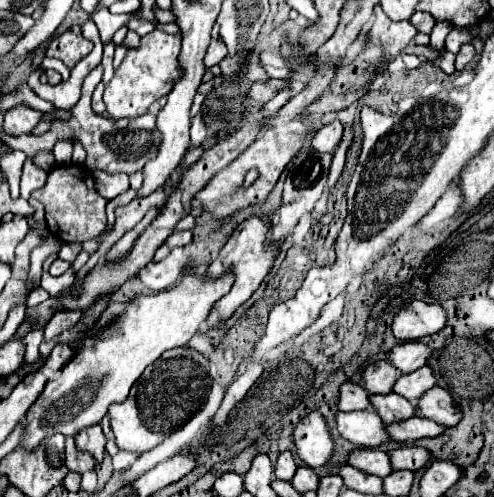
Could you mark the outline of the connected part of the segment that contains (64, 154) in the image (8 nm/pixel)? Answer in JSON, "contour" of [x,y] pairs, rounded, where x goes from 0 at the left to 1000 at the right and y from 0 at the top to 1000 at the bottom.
{"contour":[[[119,282],[119,286],[111,290],[107,310],[111,310],[115,334],[136,334],[136,330],[144,326],[144,302],[148,302],[148,294],[144,294],[140,282]]]}

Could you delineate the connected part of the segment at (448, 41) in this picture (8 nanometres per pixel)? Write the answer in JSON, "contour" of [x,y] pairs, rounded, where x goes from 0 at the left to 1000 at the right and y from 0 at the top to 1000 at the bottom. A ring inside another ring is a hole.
{"contour":[[[917,54],[901,78],[901,99],[925,109],[933,93],[955,82],[955,72],[945,58]]]}

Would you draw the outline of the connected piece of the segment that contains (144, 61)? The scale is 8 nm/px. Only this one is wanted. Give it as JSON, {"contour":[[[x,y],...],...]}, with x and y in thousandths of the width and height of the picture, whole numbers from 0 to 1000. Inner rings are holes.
{"contour":[[[314,56],[310,64],[302,64],[298,72],[285,76],[285,93],[273,101],[257,101],[253,121],[245,125],[245,133],[235,139],[227,161],[213,173],[213,189],[209,189],[209,205],[217,213],[217,229],[229,245],[245,241],[245,237],[277,237],[285,229],[298,225],[298,217],[322,201],[326,193],[338,193],[354,169],[354,161],[362,157],[362,101],[366,101],[366,72],[346,72],[322,56]]]}

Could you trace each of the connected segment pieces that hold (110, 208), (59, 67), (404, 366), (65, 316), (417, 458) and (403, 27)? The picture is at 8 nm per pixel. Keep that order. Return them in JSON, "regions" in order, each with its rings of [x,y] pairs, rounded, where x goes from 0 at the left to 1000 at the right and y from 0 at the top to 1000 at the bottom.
{"regions":[[[[257,382],[257,386],[241,390],[237,398],[229,398],[229,402],[217,410],[217,455],[213,455],[209,471],[213,471],[213,467],[221,467],[221,463],[229,459],[229,447],[233,447],[233,423],[237,423],[241,414],[257,414],[273,394],[277,394],[277,386],[273,386],[273,382]]],[[[89,115],[81,137],[95,139],[113,139],[126,153],[126,161],[138,161],[142,153],[142,139],[138,139],[128,125],[117,119]]],[[[820,688],[812,696],[800,696],[787,708],[791,732],[800,732],[800,740],[812,744],[816,753],[840,748],[840,740],[864,736],[872,716],[877,716],[877,704],[856,688]]],[[[128,624],[115,628],[91,656],[91,684],[107,684],[111,676],[119,676],[119,668],[132,668],[136,660],[148,660],[164,640],[160,624]]],[[[852,897],[808,901],[791,909],[791,934],[800,946],[852,946],[872,926],[872,909]]],[[[759,12],[759,44],[747,56],[747,68],[755,76],[771,80],[771,93],[779,97],[779,109],[800,117],[844,68],[844,60],[820,40],[820,44],[791,44],[783,28],[771,20],[771,12]]]]}

